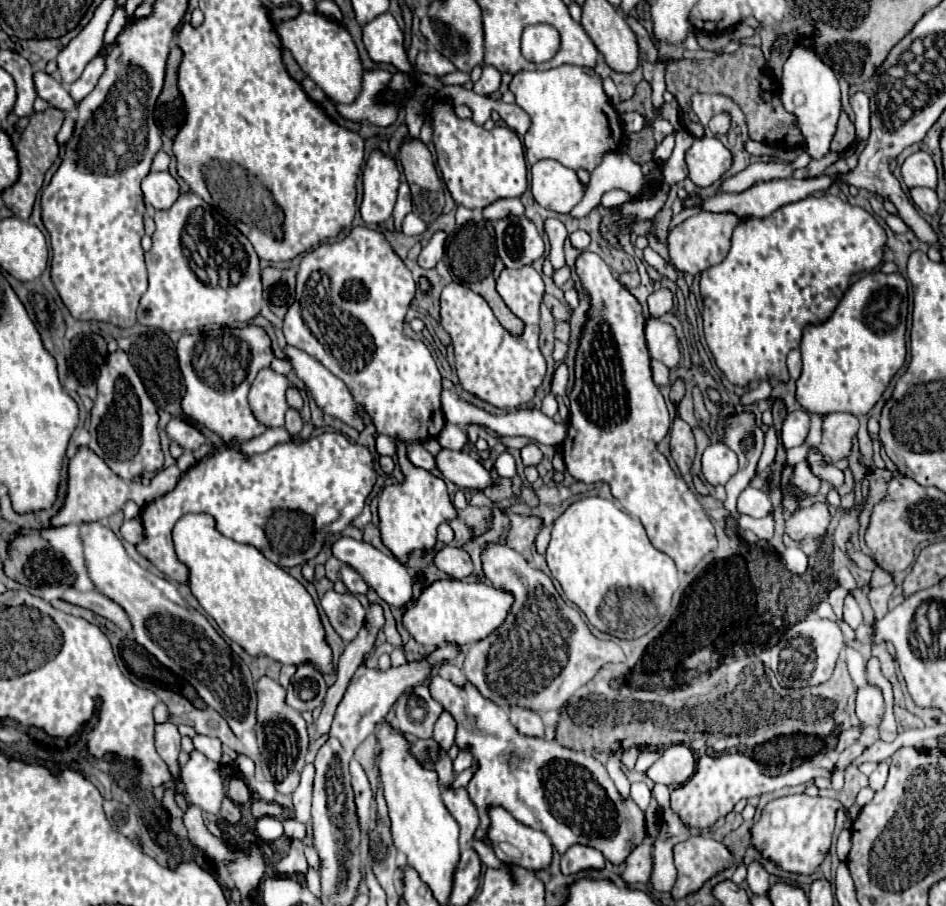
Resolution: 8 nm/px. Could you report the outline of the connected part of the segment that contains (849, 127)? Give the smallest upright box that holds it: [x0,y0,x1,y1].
[831,112,855,154]

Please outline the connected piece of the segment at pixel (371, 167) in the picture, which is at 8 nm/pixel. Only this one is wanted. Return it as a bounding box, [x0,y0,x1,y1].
[361,148,399,224]

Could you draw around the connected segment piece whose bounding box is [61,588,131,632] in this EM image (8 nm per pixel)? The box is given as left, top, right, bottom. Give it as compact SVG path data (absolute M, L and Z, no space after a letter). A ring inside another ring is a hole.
M67 588L63 594L61 594L61 600L69 602L69 604L75 604L75 606L81 606L81 608L87 608L107 620L111 620L113 624L117 624L121 630L125 632L131 632L131 622L127 618L127 614L123 612L123 608L119 604L115 604L113 600L105 598L103 594L99 592L79 592L79 590L73 590L73 588Z

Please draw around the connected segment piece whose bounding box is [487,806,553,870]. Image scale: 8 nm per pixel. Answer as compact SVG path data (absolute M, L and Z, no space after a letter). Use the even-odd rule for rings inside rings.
M499 806L489 808L489 820L491 820L491 826L487 830L489 840L493 840L493 844L507 842L521 852L521 858L505 856L499 860L515 862L531 870L545 868L551 862L553 846L543 832L527 828L525 824L519 824L519 820L515 820L505 808L499 808Z

